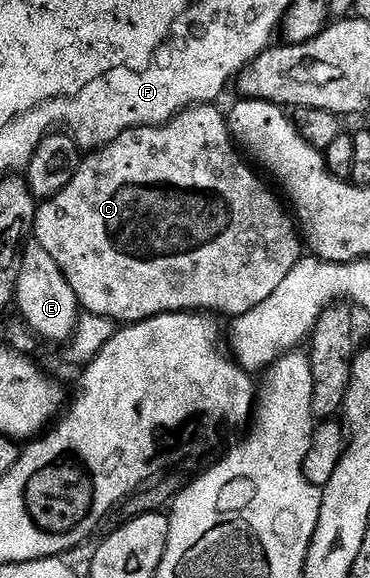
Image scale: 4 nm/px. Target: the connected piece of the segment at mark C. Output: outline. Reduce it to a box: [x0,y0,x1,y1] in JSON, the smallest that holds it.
[33,103,304,324]

